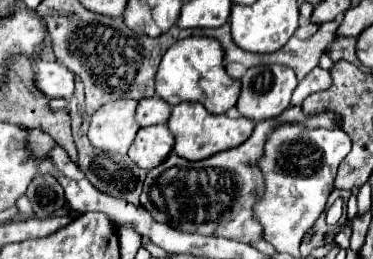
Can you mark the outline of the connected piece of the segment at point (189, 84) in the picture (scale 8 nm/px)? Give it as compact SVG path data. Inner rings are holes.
M186 37L182 41L176 41L162 57L156 73L156 95L170 103L172 107L182 101L198 101L202 103L210 113L226 113L230 107L236 105L240 83L230 79L222 65L222 45L216 39L210 37Z

